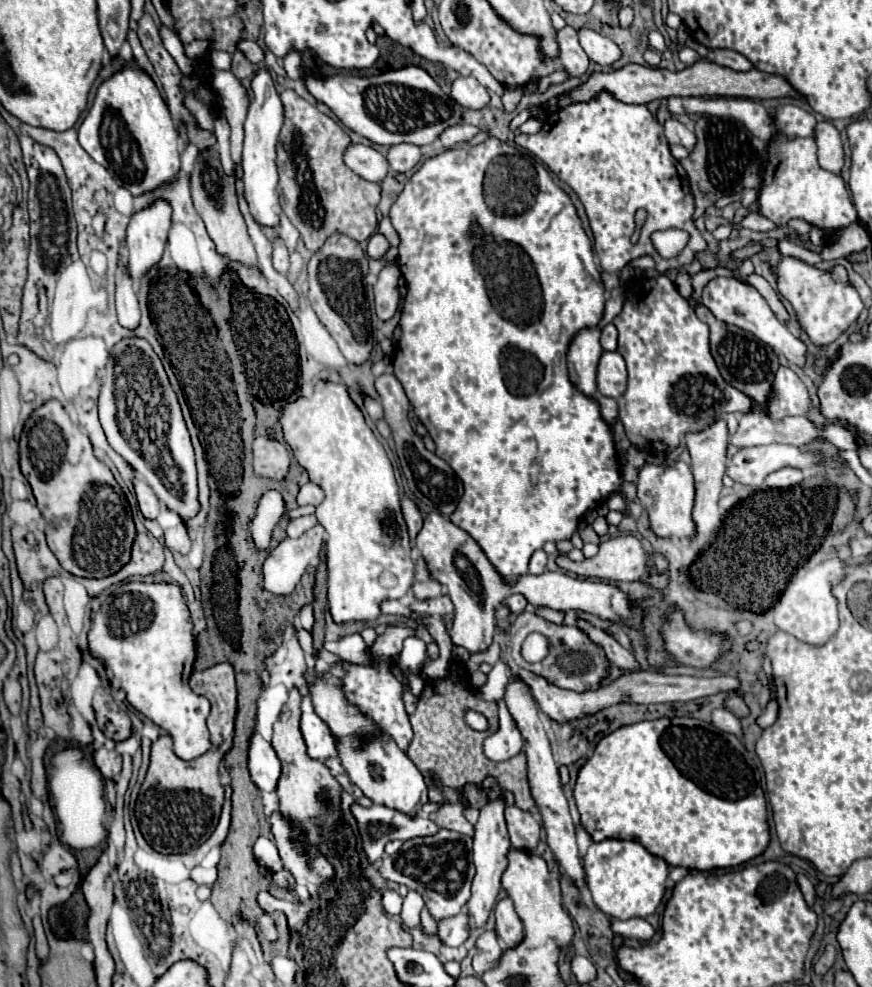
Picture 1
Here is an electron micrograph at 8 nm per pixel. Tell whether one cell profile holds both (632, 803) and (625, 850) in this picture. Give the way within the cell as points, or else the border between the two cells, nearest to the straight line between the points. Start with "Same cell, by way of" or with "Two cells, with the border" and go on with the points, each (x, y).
Two cells, with the border (593, 842), (605, 841), (606, 839), (637, 841), (652, 855), (664, 859), (669, 868)

